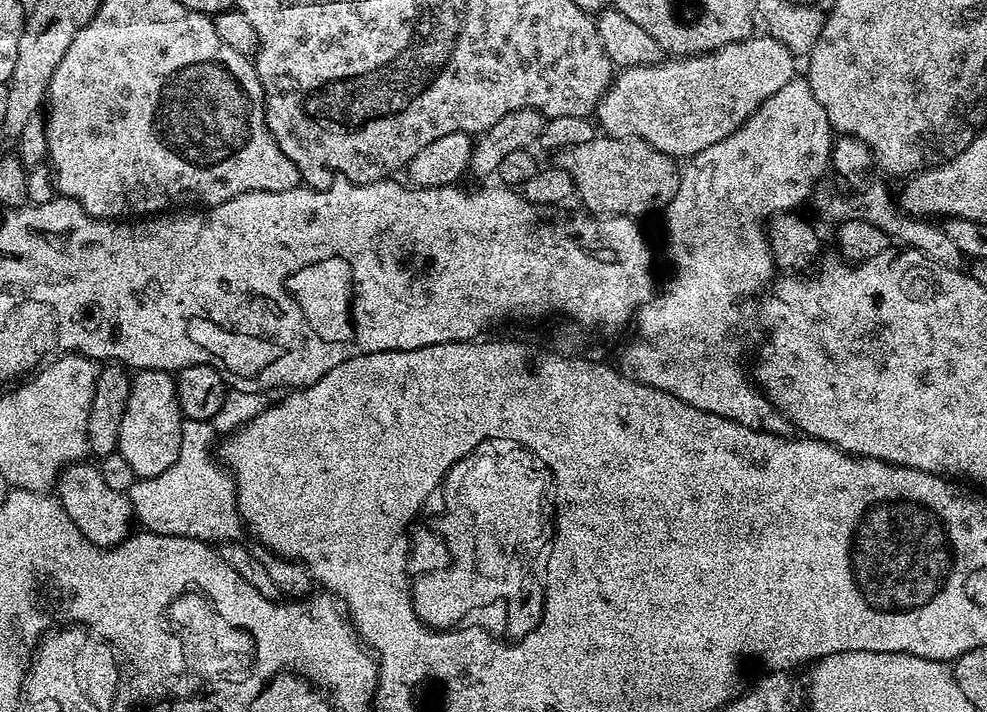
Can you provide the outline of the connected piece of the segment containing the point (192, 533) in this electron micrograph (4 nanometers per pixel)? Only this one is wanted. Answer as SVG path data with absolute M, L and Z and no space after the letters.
M206 420L191 421L190 442L185 442L178 450L178 462L154 478L137 479L130 499L135 509L135 519L139 523L141 520L147 531L156 536L203 540L205 544L213 546L245 539L244 520L240 517L236 501L236 481L215 455L208 456L212 443L213 448L217 443L212 427Z

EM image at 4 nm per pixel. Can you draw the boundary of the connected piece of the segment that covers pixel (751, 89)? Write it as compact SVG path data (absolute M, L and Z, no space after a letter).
M753 34L741 44L724 46L703 56L664 58L659 64L626 68L613 79L594 116L605 137L644 140L667 156L687 158L706 150L706 146L714 146L714 142L722 142L743 126L786 82L794 79L796 60L794 53L773 36Z

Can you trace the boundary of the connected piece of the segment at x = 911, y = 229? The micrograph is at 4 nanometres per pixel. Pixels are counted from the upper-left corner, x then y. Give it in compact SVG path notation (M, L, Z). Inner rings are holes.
M872 184L865 190L861 196L839 196L836 192L820 192L817 191L814 196L816 200L816 208L828 220L836 220L835 222L843 222L845 220L855 220L857 218L866 217L871 224L878 226L878 230L882 230L889 239L896 239L904 244L905 247L911 248L913 251L928 255L930 259L938 261L939 264L947 268L963 267L964 255L960 248L956 246L947 236L941 225L934 223L926 218L917 218L908 215L888 193L888 188L884 184Z

